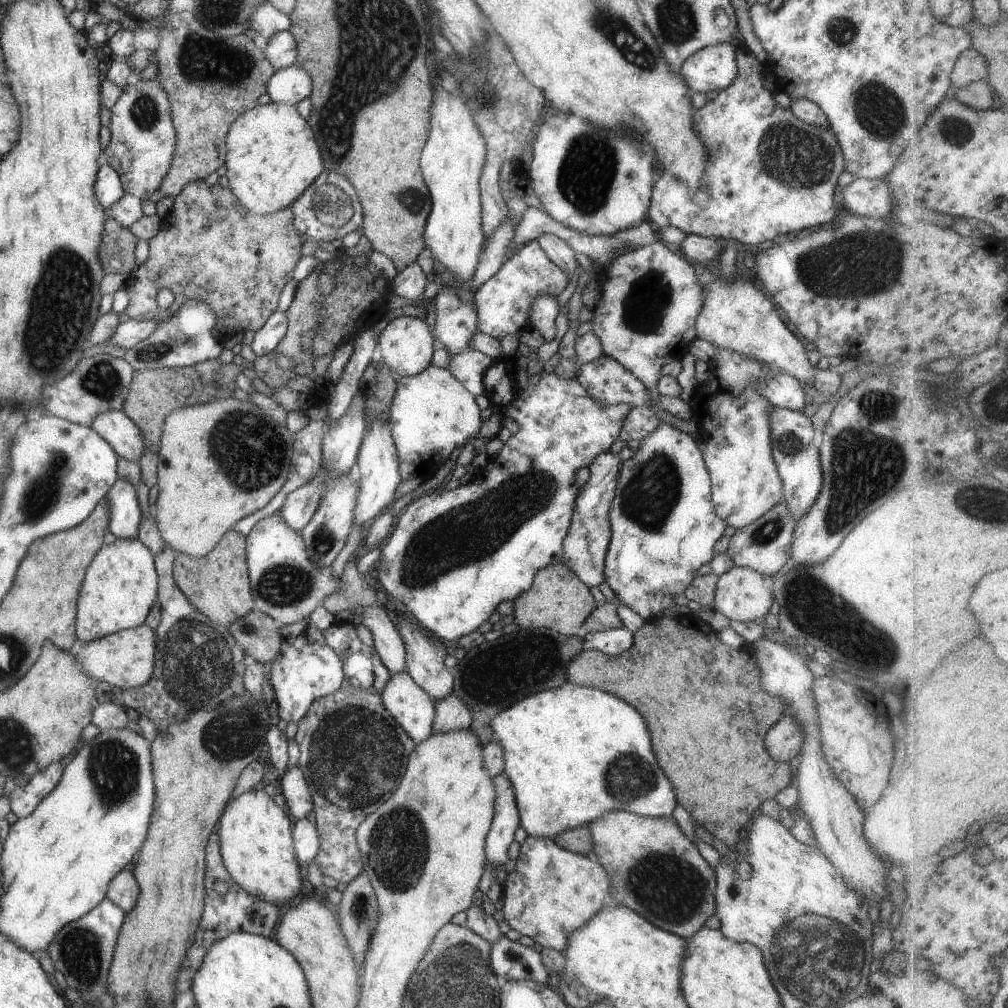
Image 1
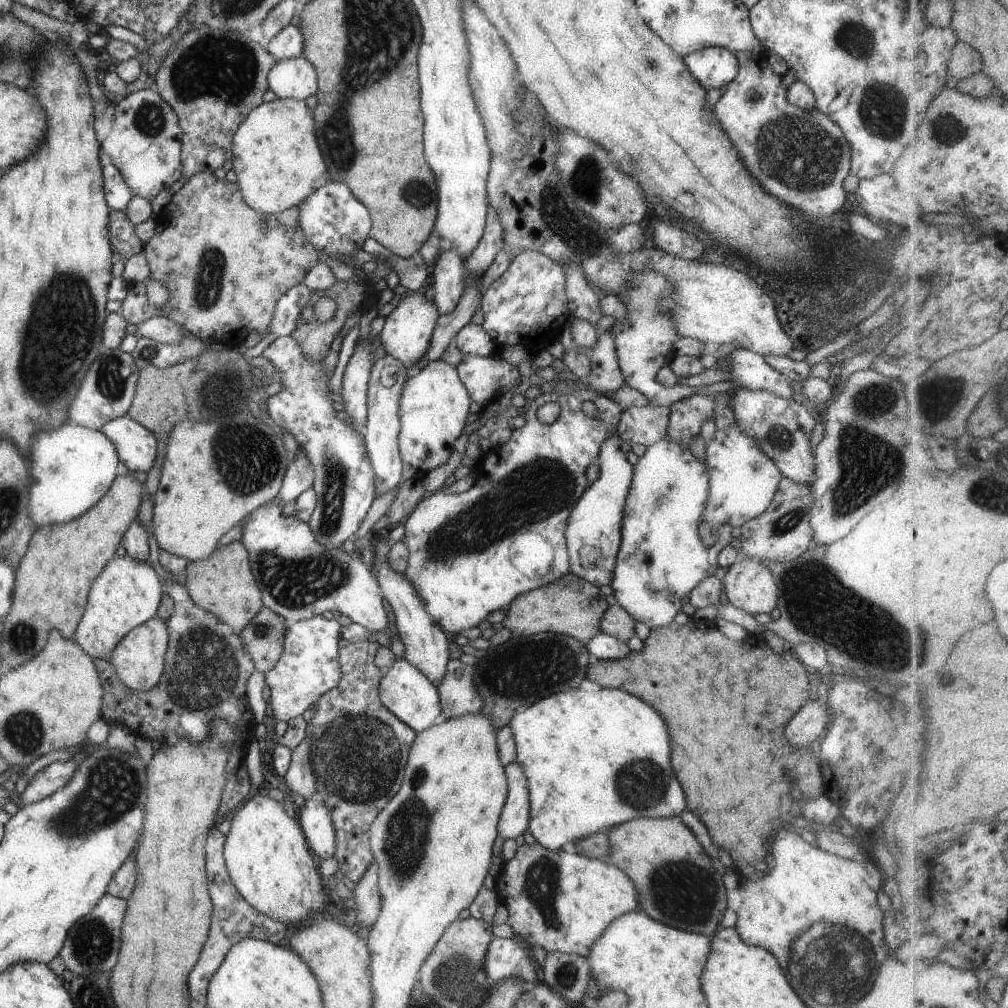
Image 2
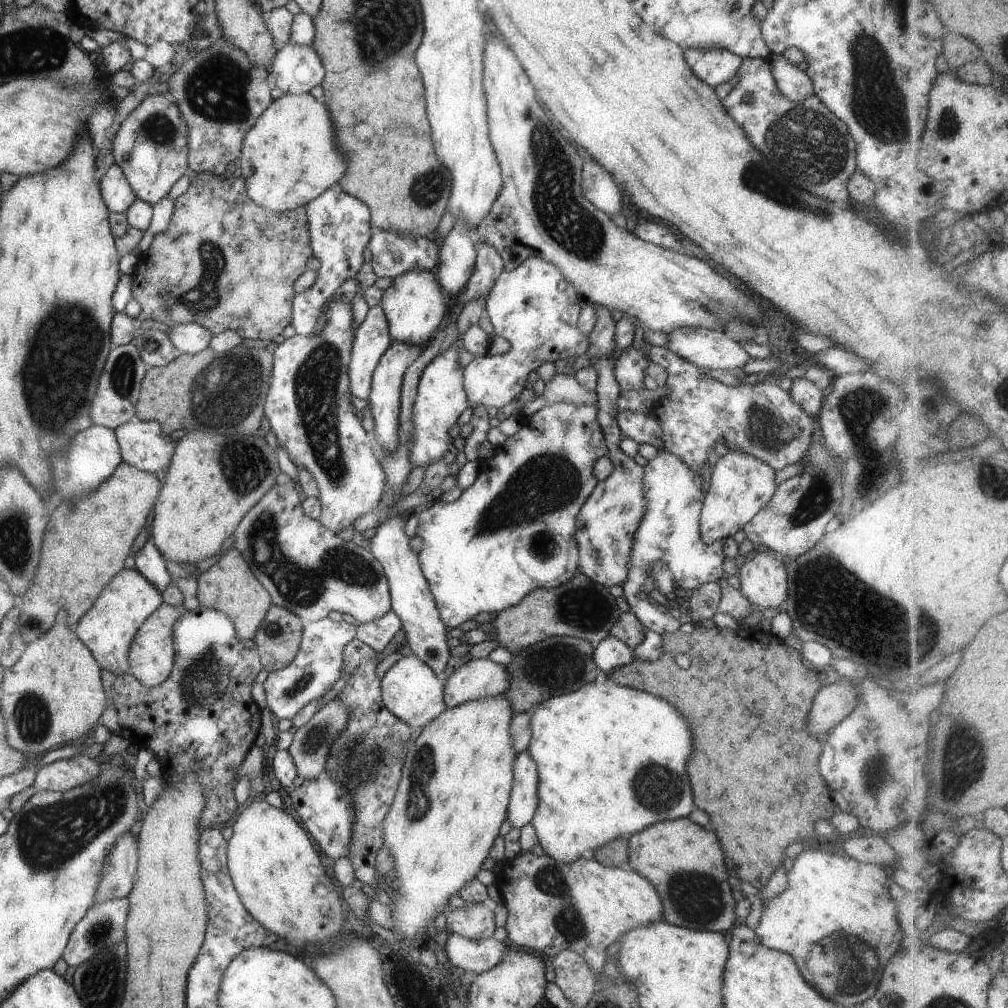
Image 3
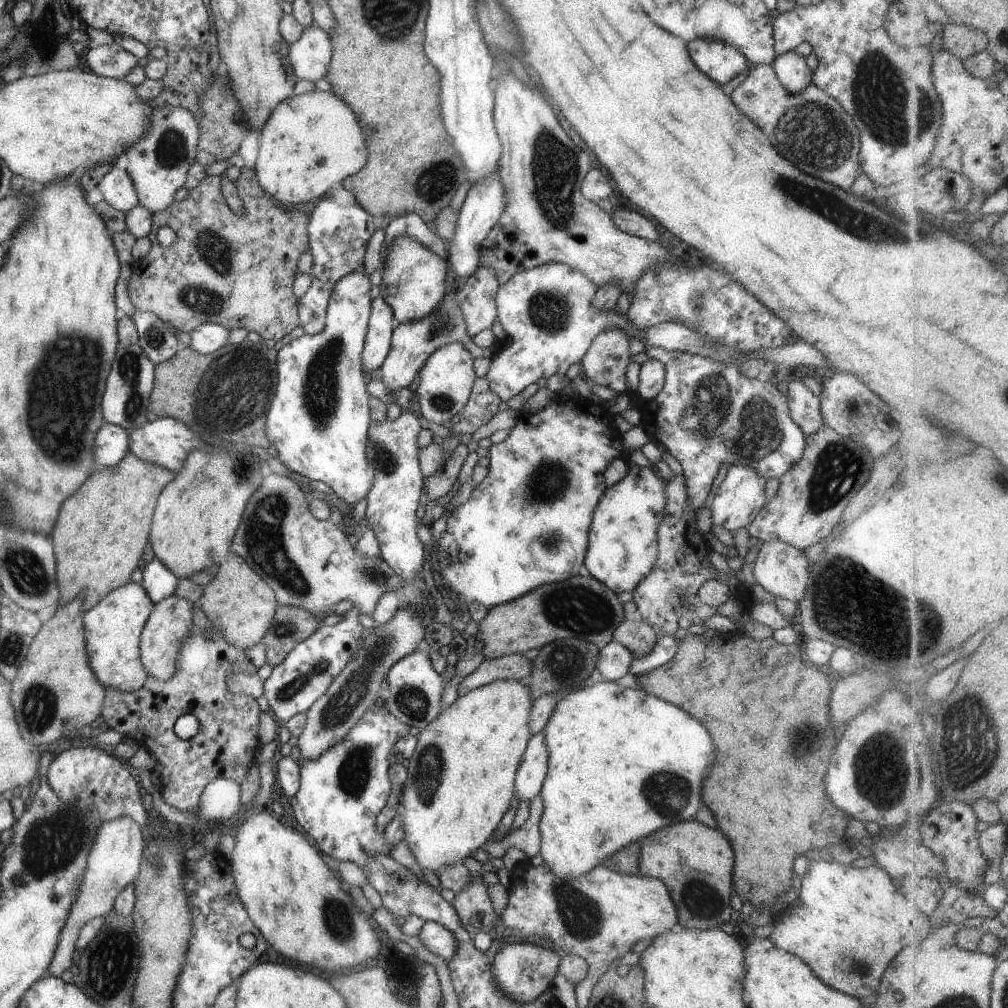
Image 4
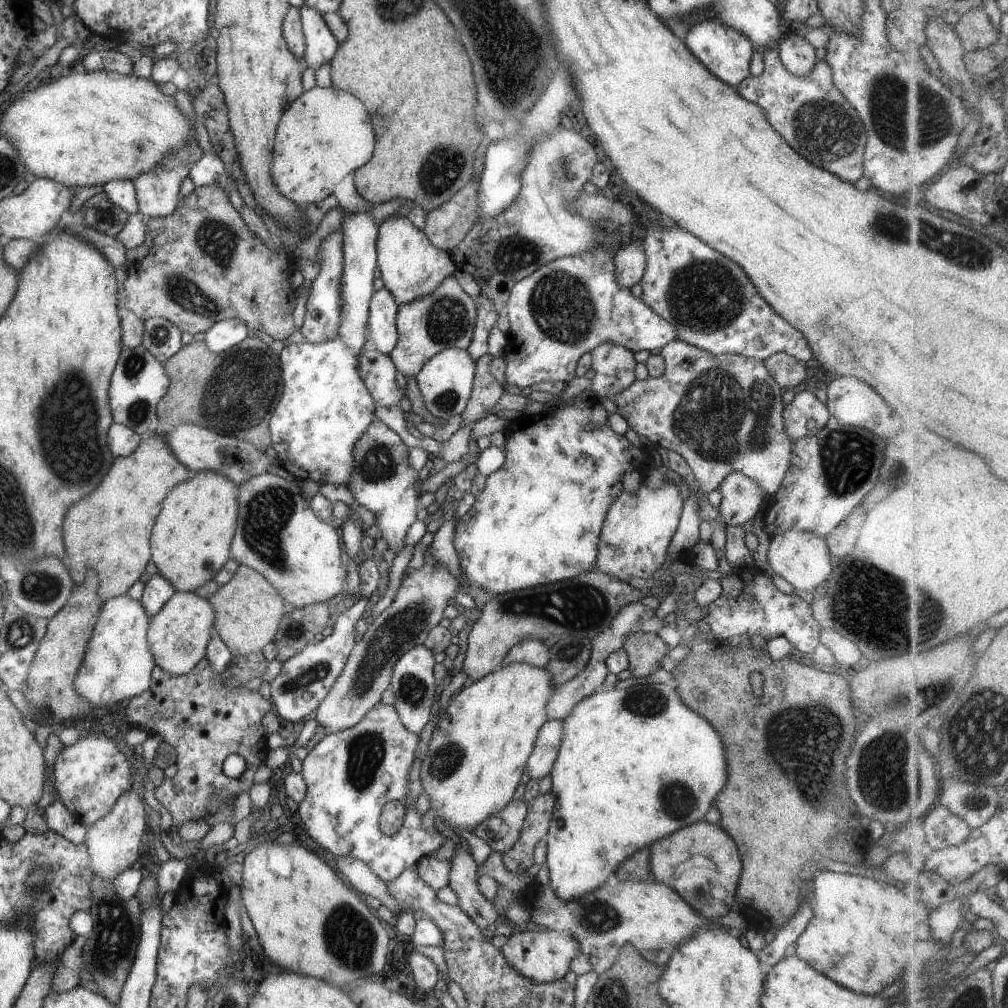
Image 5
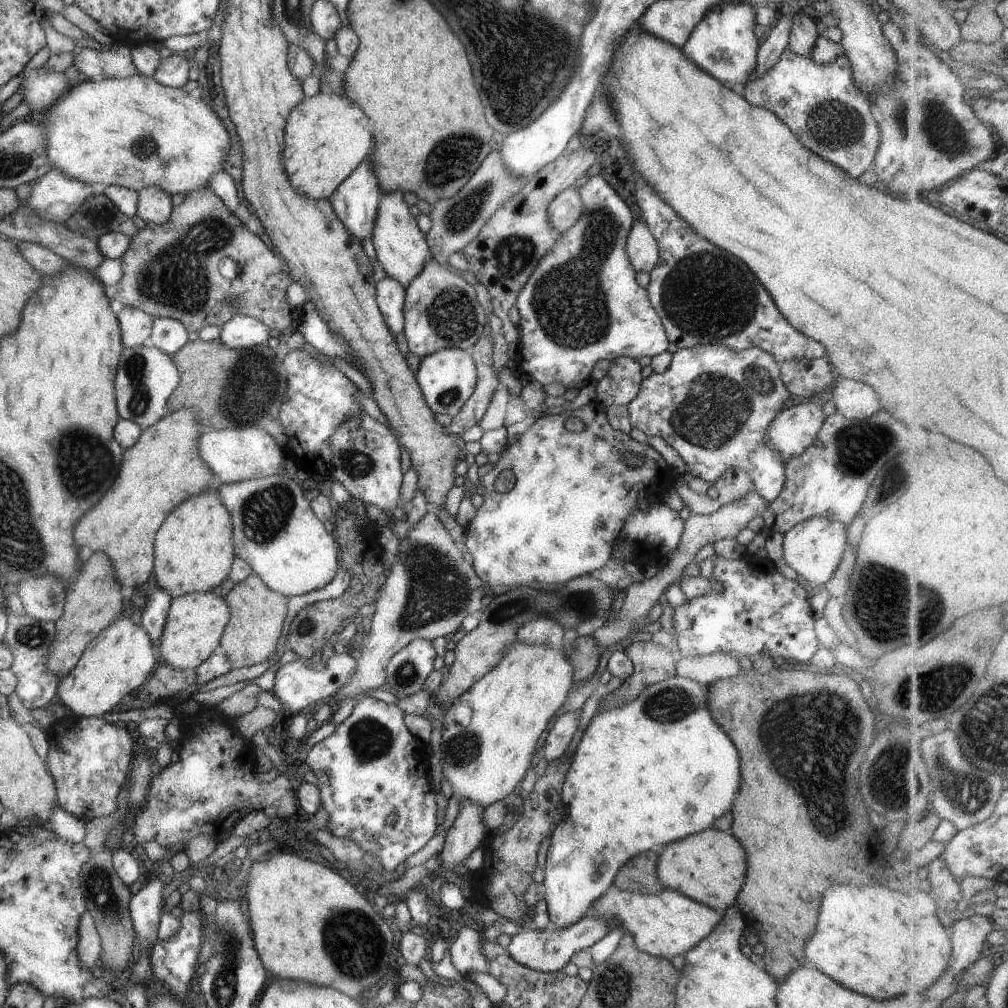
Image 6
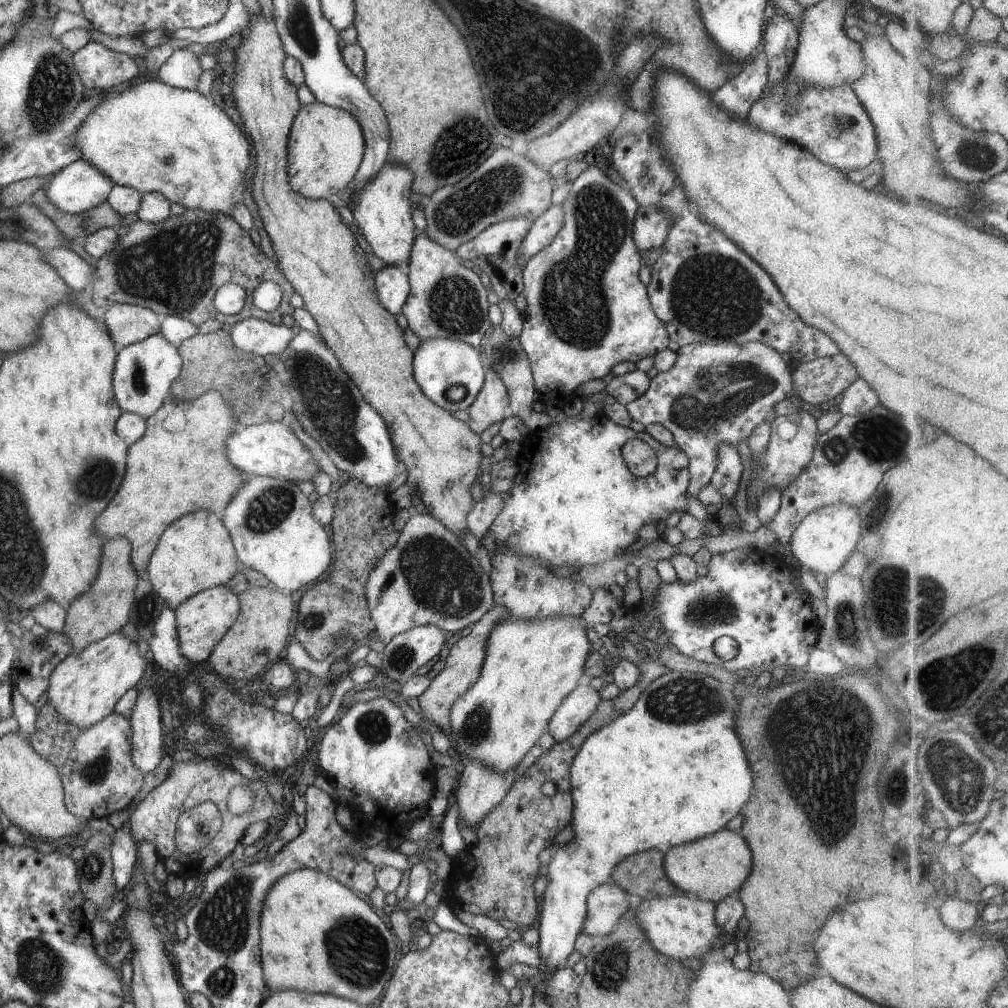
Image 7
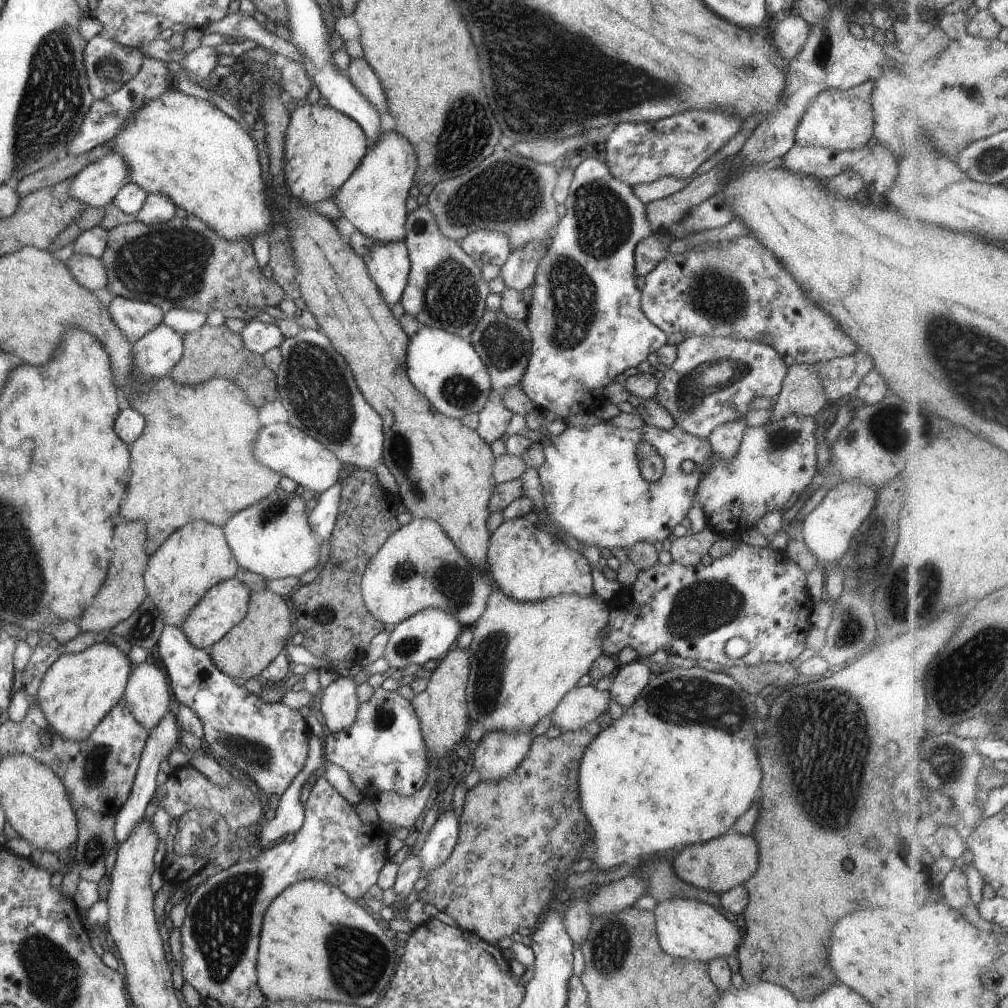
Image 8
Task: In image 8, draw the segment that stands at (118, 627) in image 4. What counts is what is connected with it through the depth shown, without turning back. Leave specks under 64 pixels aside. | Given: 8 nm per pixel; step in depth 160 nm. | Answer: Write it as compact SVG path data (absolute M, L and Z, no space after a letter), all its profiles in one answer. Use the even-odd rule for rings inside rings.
M95 643L78 653L63 653L47 668L31 699L49 726L65 740L83 741L122 698L131 665L114 645Z

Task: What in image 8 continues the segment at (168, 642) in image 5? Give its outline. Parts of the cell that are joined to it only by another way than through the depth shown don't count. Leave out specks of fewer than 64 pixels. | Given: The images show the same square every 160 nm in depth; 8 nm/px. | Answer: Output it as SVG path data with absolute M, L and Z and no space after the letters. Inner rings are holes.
M237 576L214 584L189 611L180 626L181 632L193 646L207 650L245 616L250 594L248 586Z

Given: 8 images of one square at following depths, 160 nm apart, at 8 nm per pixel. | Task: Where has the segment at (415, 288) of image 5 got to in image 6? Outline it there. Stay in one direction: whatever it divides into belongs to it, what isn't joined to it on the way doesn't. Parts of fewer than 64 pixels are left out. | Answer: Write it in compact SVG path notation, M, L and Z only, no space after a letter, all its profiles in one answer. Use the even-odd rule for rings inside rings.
M400 190L383 193L376 210L370 239L375 256L385 274L388 277L393 277L401 286L406 288L414 276L419 274L425 261L432 258L432 254L424 239L424 234L417 226L416 217L409 213L409 207L405 205L402 195Z

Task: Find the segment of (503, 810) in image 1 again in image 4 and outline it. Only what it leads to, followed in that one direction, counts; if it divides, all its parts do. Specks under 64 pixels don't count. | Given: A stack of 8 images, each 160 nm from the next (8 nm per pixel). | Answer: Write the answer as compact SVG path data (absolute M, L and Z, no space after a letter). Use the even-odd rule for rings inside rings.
M541 729L529 737L514 776L514 793L518 800L529 802L540 792L548 765L548 752Z

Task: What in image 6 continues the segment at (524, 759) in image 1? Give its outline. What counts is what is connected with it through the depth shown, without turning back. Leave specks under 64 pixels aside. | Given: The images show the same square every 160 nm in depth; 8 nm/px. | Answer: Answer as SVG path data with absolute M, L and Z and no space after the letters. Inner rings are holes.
M673 675L640 690L639 694L631 699L631 702L618 707L611 707L599 713L596 712L590 718L587 728L585 728L572 754L571 762L568 764L561 793L561 800L566 806L566 816L555 825L553 832L550 834L550 845L547 849L543 868L544 877L541 881L544 890L543 900L546 904L549 926L552 926L553 929L567 928L583 917L592 903L601 897L603 891L610 886L615 873L623 866L623 863L627 862L632 856L643 851L658 850L670 842L705 830L721 814L729 812L729 808L735 800L735 792L739 788L739 754L737 754L735 746L731 744L731 740L727 738L727 734L717 726L717 722L713 720L709 712L707 686L709 685Z

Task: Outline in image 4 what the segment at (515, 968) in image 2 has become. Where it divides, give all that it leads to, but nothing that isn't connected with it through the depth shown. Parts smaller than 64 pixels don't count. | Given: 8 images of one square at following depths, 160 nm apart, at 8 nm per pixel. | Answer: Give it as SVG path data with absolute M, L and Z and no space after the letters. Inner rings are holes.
M424 921L416 937L434 955L447 960L455 952L455 937L440 924Z

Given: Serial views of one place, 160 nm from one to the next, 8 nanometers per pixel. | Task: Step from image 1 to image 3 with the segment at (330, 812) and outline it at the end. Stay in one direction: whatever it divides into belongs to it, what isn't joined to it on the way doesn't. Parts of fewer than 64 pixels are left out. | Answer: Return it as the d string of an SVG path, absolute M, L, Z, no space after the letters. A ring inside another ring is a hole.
M355 638L343 647L342 666L345 668L343 675L349 674L351 677L336 697L344 702L348 717L346 727L339 733L339 736L336 736L332 740L328 756L326 757L326 765L324 766L327 774L334 781L343 785L350 794L354 821L351 827L351 836L346 857L352 864L355 878L371 887L374 887L378 880L375 863L376 852L383 844L382 820L393 800L396 786L400 779L402 757L405 753L405 748L409 744L408 738L412 731L403 721L395 718L385 708L381 698L380 680L375 676L375 672L373 671L377 664L375 655L377 653L372 648L369 648L369 646L359 642Z

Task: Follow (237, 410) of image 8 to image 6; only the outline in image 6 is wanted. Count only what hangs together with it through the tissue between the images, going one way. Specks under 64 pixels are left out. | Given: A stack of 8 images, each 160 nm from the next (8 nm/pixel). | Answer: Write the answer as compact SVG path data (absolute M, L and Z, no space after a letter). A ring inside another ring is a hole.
M179 409L171 414L164 414L151 426L141 429L135 444L123 450L122 461L111 488L74 524L72 537L80 554L99 551L109 557L120 587L136 587L149 578L154 561L153 539L165 516L186 498L203 493L209 488L217 488L219 479L215 478L212 470L196 451L197 439L204 430L191 409Z

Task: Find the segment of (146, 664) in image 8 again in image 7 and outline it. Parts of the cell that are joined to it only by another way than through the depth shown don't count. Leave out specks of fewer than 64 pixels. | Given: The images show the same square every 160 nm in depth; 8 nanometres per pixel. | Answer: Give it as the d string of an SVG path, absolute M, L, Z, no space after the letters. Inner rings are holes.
M151 685L140 687L128 721L131 727L131 760L144 775L161 760L161 740L165 726L161 722L158 695Z

